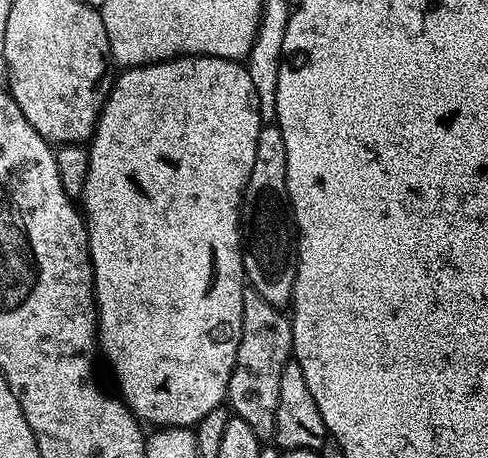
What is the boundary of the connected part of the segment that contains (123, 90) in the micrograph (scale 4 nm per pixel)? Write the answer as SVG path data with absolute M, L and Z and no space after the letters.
M185 55L120 70L114 76L99 120L95 122L95 134L89 140L89 177L85 177L81 211L87 224L87 244L91 250L91 268L95 278L97 347L115 374L118 394L136 419L144 424L155 423L156 428L191 429L201 421L201 417L205 417L205 413L209 413L209 409L217 409L227 398L229 377L235 368L241 341L241 301L245 290L241 242L243 190L253 169L260 126L259 98L246 66L233 59L212 55Z

